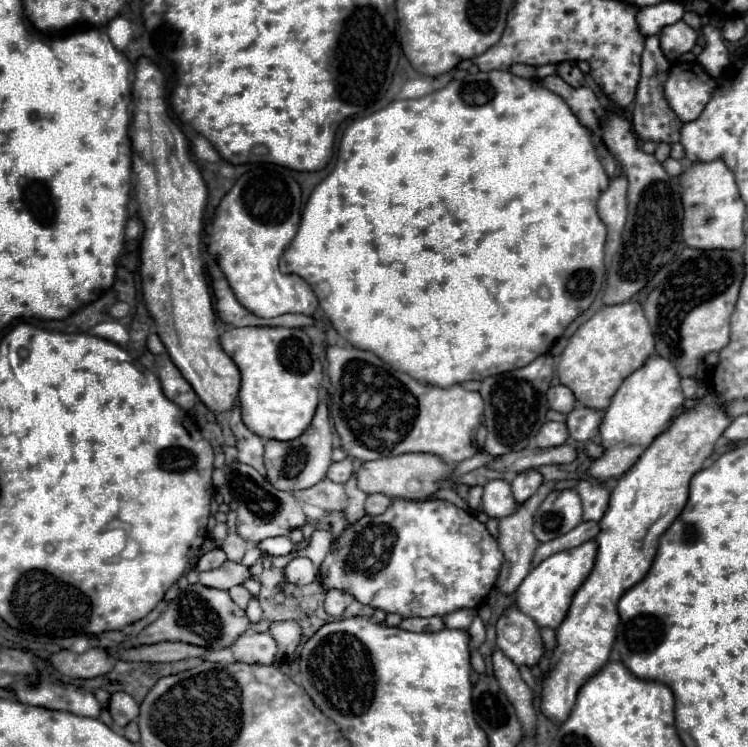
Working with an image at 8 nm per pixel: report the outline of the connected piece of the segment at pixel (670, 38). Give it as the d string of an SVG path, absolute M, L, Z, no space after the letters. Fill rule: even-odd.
M683 21L675 25L667 25L659 33L661 51L669 61L677 61L681 55L689 53L697 41L697 31L693 31Z

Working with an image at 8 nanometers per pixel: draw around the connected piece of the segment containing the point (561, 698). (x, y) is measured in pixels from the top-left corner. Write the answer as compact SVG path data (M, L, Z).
M709 393L693 411L675 417L671 427L643 451L637 463L623 477L617 479L609 507L599 521L601 531L597 535L599 551L595 567L577 589L567 617L555 629L557 647L553 649L551 669L543 673L541 713L555 725L561 725L569 717L581 683L607 663L619 625L617 601L649 571L659 537L687 503L691 477L701 471L703 461L713 453L717 439L731 423L725 415L717 415L717 403L717 397Z

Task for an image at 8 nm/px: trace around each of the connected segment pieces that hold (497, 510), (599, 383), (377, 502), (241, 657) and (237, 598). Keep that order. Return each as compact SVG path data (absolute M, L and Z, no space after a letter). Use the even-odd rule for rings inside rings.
M501 479L489 481L485 485L481 509L487 513L487 517L493 517L497 521L513 515L517 509L517 503L513 499L511 485L507 481L501 481Z
M637 301L609 305L599 309L571 335L569 345L559 359L557 375L561 383L577 395L579 403L605 411L623 379L641 367L641 363L645 363L653 351L655 339L645 319L643 307Z
M373 493L367 497L367 503L365 503L365 513L367 515L381 515L387 507L389 507L391 499L387 495L381 495L381 493Z
M243 633L231 647L235 661L245 663L273 663L277 655L277 643L269 633Z
M238 585L230 590L230 596L239 607L246 609L252 594L243 585ZM237 589L237 592L235 592Z

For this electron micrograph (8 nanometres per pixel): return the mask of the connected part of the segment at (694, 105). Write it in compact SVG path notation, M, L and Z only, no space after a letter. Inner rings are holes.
M681 62L672 66L665 81L665 99L677 117L687 123L701 115L717 83L698 63Z

